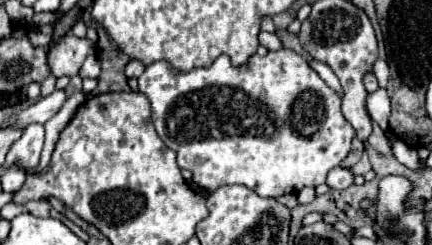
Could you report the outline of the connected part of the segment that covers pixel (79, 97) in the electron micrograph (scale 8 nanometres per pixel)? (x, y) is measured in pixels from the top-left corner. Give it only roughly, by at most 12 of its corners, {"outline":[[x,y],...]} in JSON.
{"outline":[[75,92],[45,124],[45,146],[35,172],[49,164],[59,130],[89,94]]}

